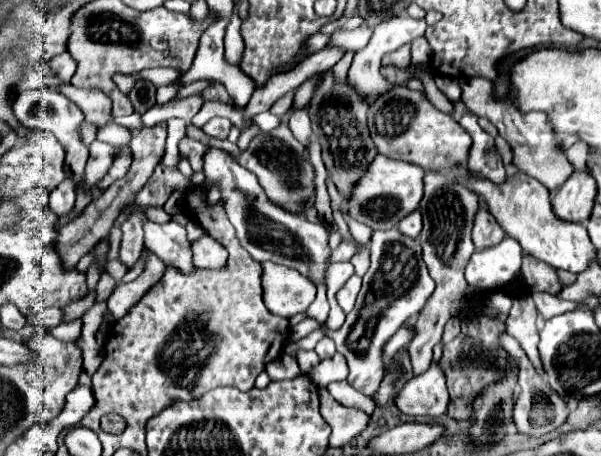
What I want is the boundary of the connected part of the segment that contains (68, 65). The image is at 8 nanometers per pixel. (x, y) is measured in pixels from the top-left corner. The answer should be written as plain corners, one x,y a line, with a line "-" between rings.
64,51
58,57
54,57
52,61
48,61
48,67
52,67
52,71
56,71
60,81
70,81
70,77
76,71
76,61
72,59
72,55
68,55
68,51

